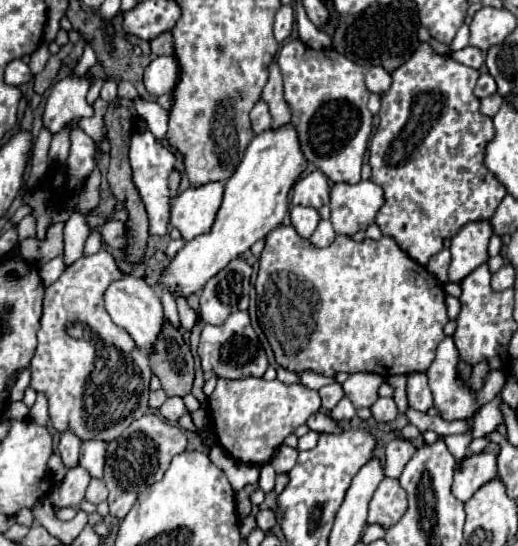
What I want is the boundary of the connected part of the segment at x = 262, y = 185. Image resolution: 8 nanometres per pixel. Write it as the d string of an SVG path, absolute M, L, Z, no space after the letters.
M291 122L257 134L247 146L235 174L227 180L225 198L211 232L185 242L185 246L161 272L157 280L159 286L169 290L171 294L175 292L175 288L179 288L185 298L199 292L209 278L213 278L231 260L247 252L257 240L265 238L273 228L281 224L287 214L287 194L305 168L307 160L301 152L297 128Z

